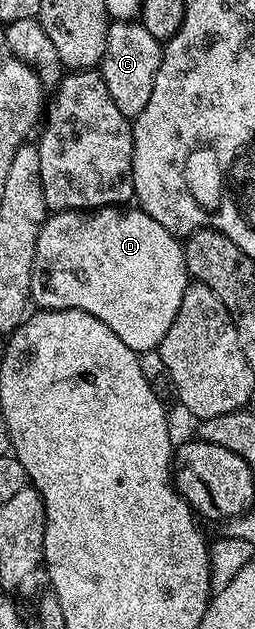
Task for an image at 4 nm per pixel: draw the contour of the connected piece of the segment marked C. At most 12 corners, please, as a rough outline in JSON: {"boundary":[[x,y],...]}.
{"boundary":[[141,22],[108,23],[101,75],[134,118],[153,94],[164,45]]}

